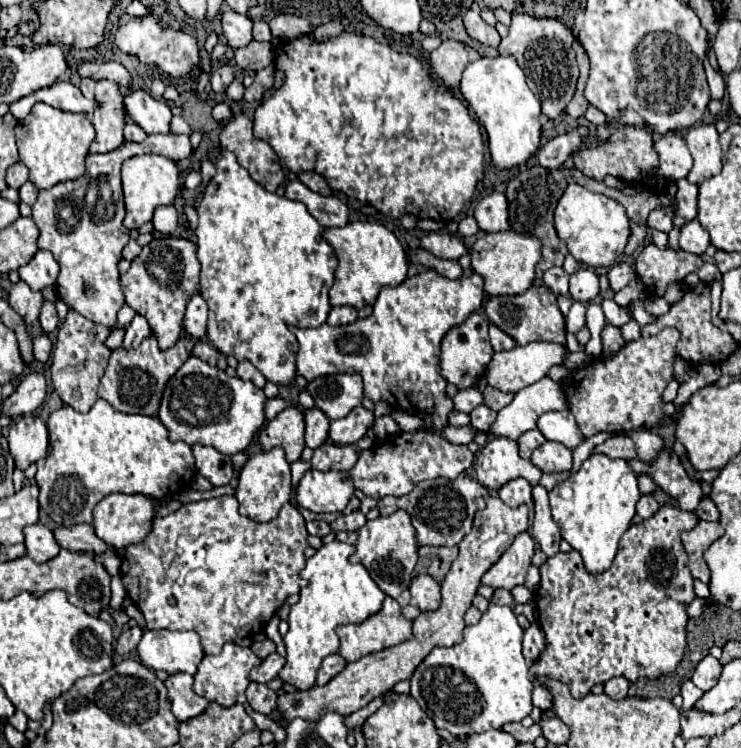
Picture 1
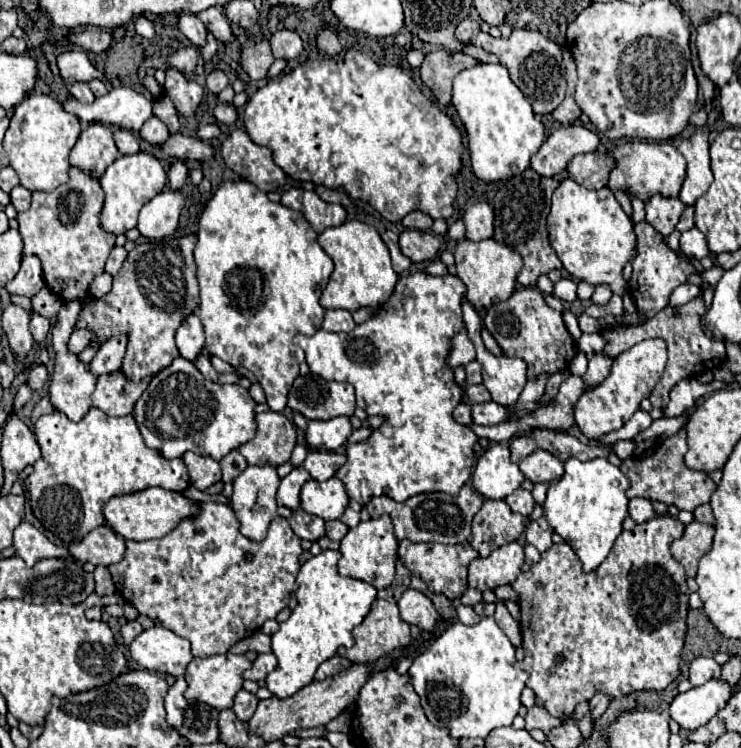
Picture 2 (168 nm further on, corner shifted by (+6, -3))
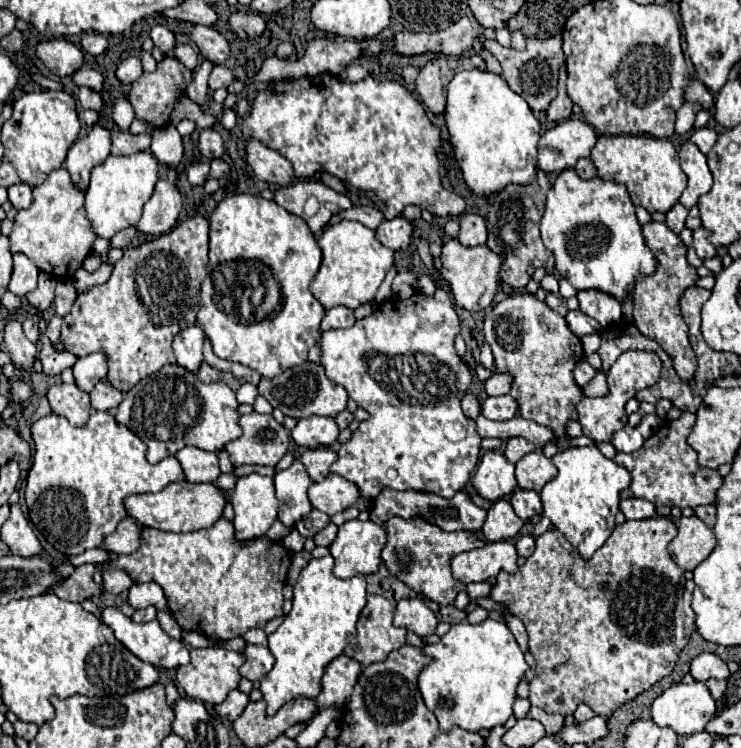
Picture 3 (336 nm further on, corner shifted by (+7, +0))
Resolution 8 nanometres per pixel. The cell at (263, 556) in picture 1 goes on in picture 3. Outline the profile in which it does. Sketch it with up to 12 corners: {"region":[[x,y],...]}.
{"region":[[219,518],[145,528],[109,564],[161,584],[181,628],[229,640],[283,616],[291,552]]}

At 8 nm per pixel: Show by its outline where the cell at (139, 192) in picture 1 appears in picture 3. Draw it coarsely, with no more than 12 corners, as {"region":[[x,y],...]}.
{"region":[[151,152],[91,172],[85,212],[99,238],[135,226],[157,182]]}

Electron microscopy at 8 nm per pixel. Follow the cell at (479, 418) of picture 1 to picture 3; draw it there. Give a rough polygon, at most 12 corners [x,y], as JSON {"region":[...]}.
{"region":[[505,394],[487,398],[481,414],[489,420],[511,420],[519,408]]}

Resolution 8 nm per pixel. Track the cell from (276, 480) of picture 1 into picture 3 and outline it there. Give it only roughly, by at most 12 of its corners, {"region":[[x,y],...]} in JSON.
{"region":[[239,478],[235,538],[263,536],[279,508],[273,478]]}

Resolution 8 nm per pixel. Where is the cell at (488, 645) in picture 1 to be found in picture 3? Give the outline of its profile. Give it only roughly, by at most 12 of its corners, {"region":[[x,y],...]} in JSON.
{"region":[[453,624],[419,690],[443,732],[507,722],[529,666],[505,624]]}

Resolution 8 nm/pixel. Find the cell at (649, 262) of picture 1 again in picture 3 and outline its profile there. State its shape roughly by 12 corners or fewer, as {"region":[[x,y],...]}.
{"region":[[665,224],[643,236],[659,266],[637,280],[635,326],[693,380],[697,356],[679,298],[699,280]]}

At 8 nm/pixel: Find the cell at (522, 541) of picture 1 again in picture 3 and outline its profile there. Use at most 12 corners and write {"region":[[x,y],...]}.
{"region":[[487,542],[451,558],[453,576],[485,582],[517,570],[513,542]]}

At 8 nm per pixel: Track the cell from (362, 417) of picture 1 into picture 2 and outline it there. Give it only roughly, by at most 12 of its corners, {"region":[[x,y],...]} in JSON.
{"region":[[350,417],[310,421],[306,441],[338,451],[352,435]]}

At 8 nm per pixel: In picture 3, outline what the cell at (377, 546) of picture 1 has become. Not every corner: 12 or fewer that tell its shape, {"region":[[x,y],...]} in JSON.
{"region":[[347,520],[329,546],[333,574],[377,572],[387,536],[371,520]]}

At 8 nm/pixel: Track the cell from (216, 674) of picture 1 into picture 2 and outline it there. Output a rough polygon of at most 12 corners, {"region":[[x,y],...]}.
{"region":[[234,653],[194,657],[186,697],[228,709],[252,663]]}

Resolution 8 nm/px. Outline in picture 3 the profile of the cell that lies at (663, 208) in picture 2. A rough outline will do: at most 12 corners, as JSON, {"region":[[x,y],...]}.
{"region":[[675,204],[667,212],[665,224],[673,232],[685,228],[687,208]]}

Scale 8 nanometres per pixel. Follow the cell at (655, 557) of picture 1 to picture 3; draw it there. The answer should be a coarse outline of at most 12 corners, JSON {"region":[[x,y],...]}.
{"region":[[671,518],[591,560],[535,538],[489,598],[525,624],[531,706],[609,716],[695,626]]}

